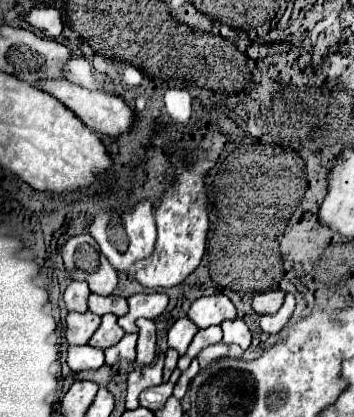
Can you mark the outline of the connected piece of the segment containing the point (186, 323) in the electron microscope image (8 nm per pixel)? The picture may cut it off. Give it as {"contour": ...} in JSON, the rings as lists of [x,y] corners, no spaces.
{"contour":[[[179,318],[167,332],[167,344],[169,348],[175,348],[179,352],[179,356],[183,356],[189,348],[189,344],[193,342],[193,336],[197,334],[197,326],[193,326],[193,322],[189,318]]]}

